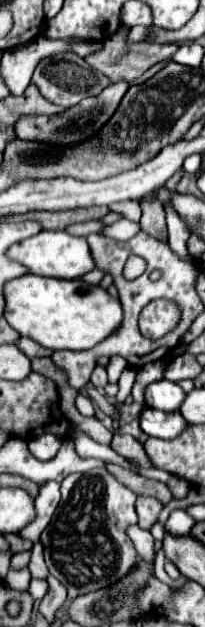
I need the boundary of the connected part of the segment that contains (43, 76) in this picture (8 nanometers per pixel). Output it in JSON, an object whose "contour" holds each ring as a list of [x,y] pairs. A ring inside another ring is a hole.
{"contour":[[[63,53],[49,57],[47,61],[41,61],[33,73],[33,83],[39,87],[43,97],[47,97],[51,103],[61,107],[71,107],[83,101],[85,97],[99,95],[107,85],[111,85],[111,79],[105,77],[101,71],[93,71],[79,55]]]}

